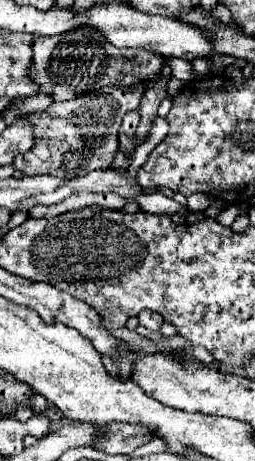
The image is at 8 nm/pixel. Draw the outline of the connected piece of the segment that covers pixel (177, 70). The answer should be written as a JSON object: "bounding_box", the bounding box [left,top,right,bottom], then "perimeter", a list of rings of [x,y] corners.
{"bounding_box":[162,58,192,82],"perimeter":[[[162,58],[164,66],[168,66],[172,70],[172,76],[182,80],[182,82],[190,82],[192,80],[192,68],[188,64],[188,60],[166,60]]]}

